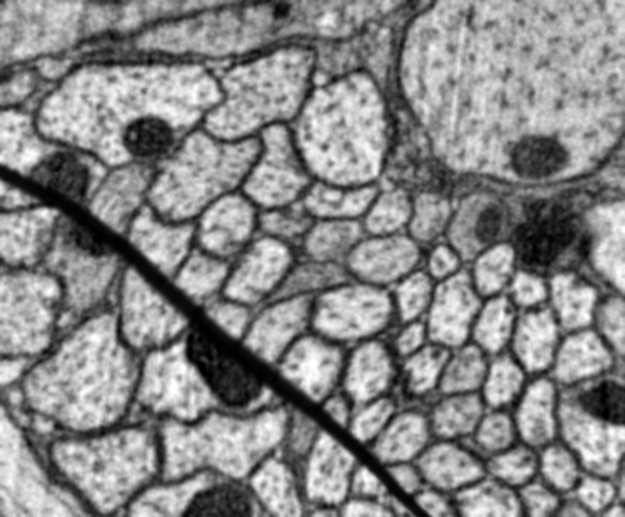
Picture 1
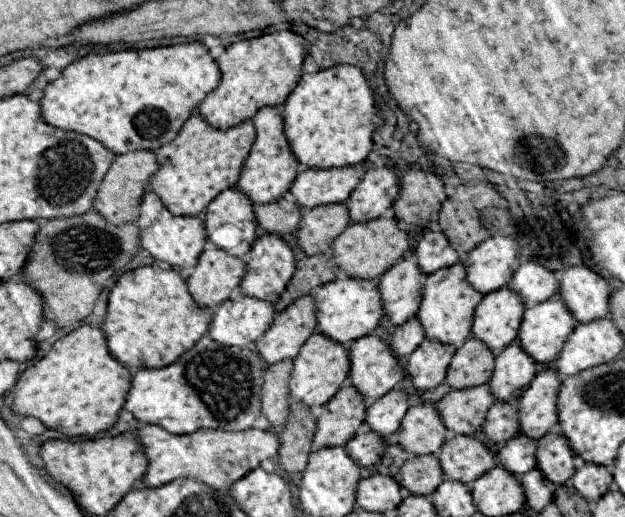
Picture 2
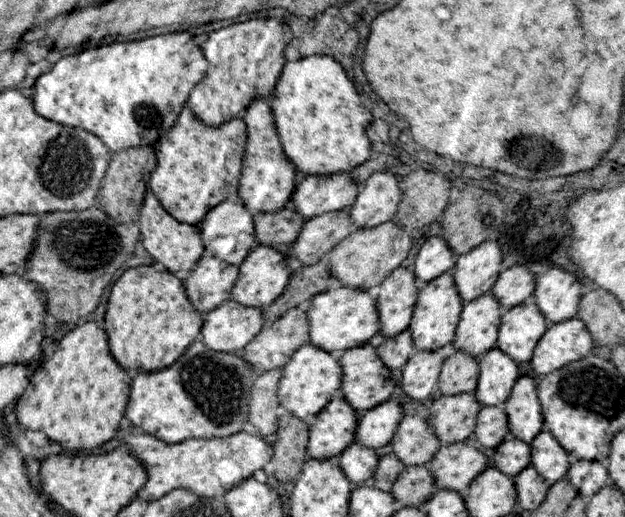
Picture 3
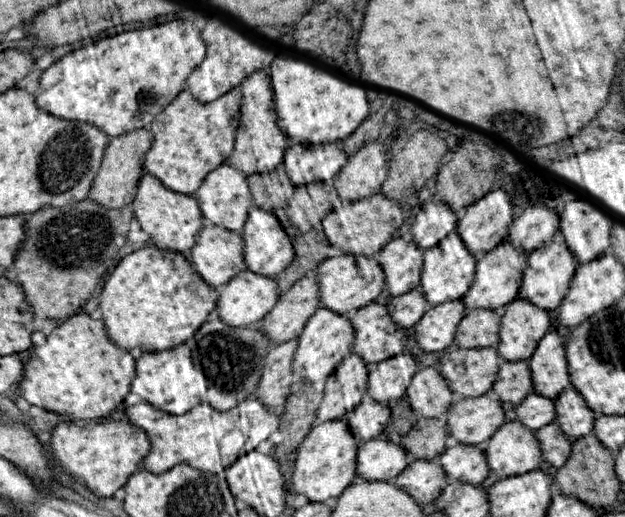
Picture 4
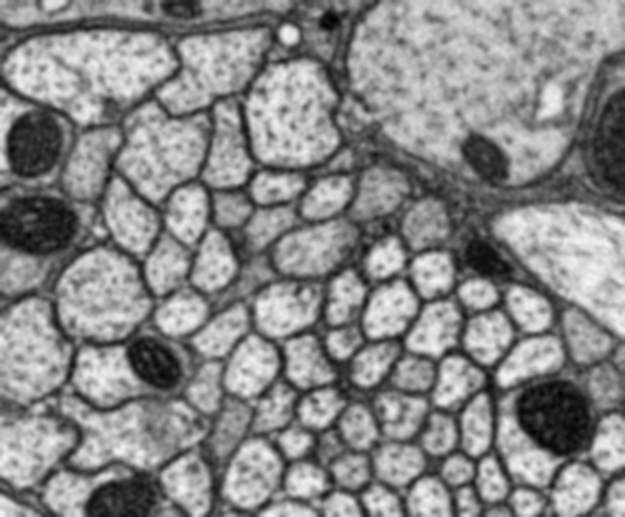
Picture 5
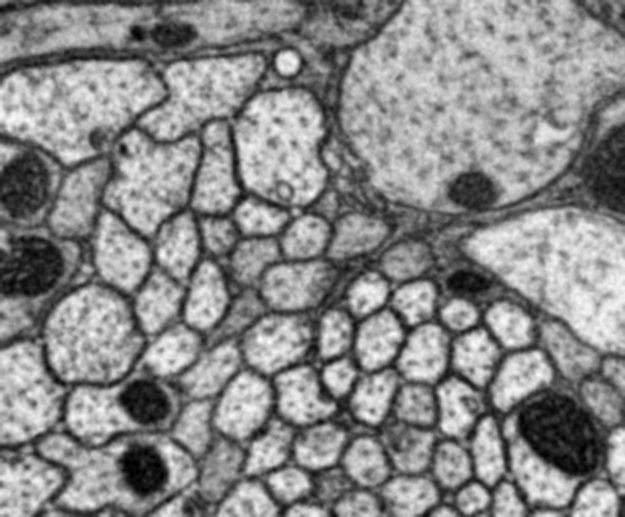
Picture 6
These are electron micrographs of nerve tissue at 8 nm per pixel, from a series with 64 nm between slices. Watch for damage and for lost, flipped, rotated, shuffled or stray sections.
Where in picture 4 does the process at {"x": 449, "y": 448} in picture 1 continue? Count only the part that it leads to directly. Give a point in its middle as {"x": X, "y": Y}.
{"x": 474, "y": 420}

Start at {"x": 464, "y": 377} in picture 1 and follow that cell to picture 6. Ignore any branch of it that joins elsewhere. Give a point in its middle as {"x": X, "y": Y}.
{"x": 415, "y": 404}

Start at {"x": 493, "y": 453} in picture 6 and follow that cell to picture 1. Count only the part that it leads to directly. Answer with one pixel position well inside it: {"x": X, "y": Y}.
{"x": 534, "y": 418}

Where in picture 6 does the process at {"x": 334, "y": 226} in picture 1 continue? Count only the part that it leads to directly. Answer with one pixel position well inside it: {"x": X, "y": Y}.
{"x": 251, "y": 255}

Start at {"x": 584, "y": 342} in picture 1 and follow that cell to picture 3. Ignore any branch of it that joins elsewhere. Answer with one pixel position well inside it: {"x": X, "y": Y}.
{"x": 567, "y": 341}

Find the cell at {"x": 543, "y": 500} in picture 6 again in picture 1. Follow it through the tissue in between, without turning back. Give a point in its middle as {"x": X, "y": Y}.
{"x": 599, "y": 422}

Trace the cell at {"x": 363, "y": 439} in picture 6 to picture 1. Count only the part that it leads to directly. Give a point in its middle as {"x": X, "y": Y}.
{"x": 402, "y": 439}

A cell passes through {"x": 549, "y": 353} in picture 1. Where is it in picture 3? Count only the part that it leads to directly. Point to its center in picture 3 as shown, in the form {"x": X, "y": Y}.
{"x": 520, "y": 328}

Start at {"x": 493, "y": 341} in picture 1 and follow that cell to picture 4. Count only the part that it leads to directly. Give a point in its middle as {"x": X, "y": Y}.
{"x": 496, "y": 283}

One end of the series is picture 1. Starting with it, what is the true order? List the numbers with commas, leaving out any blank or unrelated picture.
1, 2, 3, 4, 5, 6

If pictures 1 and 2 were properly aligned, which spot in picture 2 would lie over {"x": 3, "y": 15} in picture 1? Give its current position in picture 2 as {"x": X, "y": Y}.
{"x": 11, "y": 2}

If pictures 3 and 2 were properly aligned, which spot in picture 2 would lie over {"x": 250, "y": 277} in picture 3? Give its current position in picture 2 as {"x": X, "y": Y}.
{"x": 251, "y": 271}

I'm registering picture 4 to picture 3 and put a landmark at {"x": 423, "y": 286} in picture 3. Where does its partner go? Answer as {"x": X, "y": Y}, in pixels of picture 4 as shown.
{"x": 433, "y": 245}

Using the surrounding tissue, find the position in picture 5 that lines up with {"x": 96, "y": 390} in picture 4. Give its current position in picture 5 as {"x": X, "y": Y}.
{"x": 38, "y": 374}

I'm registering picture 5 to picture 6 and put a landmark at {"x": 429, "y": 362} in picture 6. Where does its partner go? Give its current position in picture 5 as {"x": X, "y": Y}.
{"x": 429, "y": 339}

